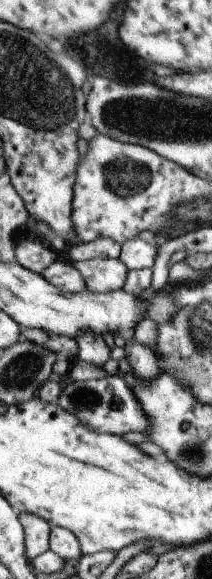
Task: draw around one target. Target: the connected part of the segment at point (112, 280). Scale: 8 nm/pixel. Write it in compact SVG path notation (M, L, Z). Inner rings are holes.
M91 259L74 264L86 278L88 290L106 293L123 289L130 268L119 259Z

